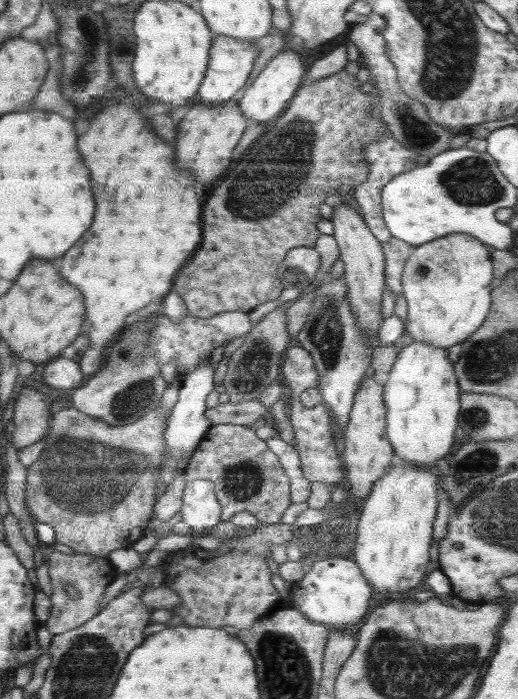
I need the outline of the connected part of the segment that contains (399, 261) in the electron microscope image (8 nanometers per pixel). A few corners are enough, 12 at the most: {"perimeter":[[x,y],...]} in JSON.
{"perimeter":[[394,237],[381,242],[384,288],[402,292],[402,271],[413,246]]}

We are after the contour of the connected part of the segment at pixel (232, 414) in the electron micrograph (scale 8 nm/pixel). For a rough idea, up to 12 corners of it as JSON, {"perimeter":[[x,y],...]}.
{"perimeter":[[260,399],[220,403],[204,415],[213,425],[252,425],[268,415]]}

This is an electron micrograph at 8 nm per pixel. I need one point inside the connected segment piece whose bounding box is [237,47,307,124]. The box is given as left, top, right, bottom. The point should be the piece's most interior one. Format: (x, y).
(267, 98)

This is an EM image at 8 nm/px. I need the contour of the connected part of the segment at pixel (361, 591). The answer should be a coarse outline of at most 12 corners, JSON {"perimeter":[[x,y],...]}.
{"perimeter":[[338,554],[290,591],[294,608],[330,629],[356,626],[373,589]]}

